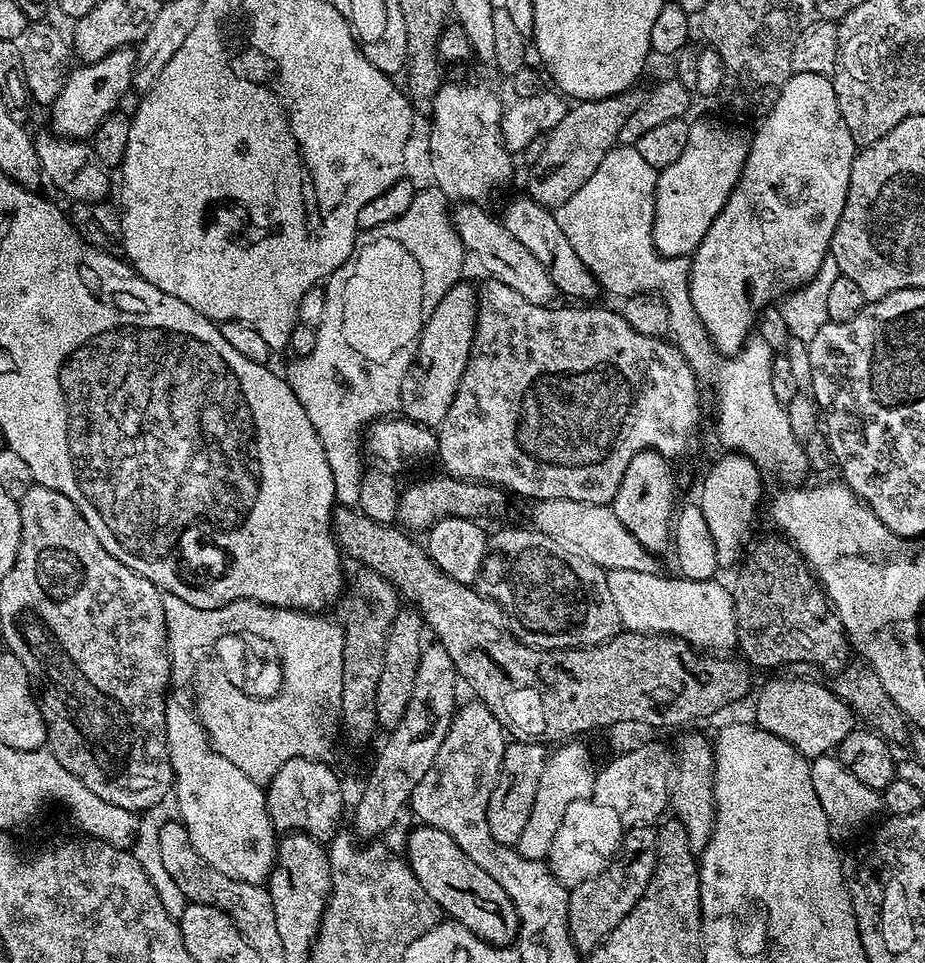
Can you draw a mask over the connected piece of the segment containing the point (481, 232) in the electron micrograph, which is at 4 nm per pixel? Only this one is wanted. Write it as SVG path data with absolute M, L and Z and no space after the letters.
M457 203L451 209L451 222L464 243L465 253L471 259L473 256L491 279L506 282L506 286L522 294L526 302L551 305L555 301L552 299L557 299L558 291L554 282L550 282L550 274L546 274L546 266L542 266L542 262L538 262L538 258L534 258L534 254L530 254L530 250L526 250L526 246L522 246L499 219L492 220L482 209L477 203Z

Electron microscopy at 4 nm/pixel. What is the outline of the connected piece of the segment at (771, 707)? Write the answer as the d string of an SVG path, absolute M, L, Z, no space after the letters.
M768 680L761 686L760 693L758 692L759 688L755 693L755 723L762 730L782 738L806 757L829 755L842 742L842 738L846 738L846 734L850 734L853 728L857 727L858 721L848 703L839 700L827 683L819 684L816 680Z

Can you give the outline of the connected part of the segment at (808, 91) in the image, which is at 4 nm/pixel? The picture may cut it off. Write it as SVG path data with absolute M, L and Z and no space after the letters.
M793 72L788 80L780 87L780 93L772 103L772 108L759 121L756 133L751 133L748 141L748 153L740 170L740 177L736 182L736 188L728 196L728 201L714 218L710 230L706 230L706 236L692 253L688 265L688 289L690 290L690 302L694 304L694 314L698 316L706 334L712 342L713 349L719 352L721 357L727 358L740 351L745 340L753 331L758 320L758 310L764 310L773 303L772 300L779 292L787 293L789 290L799 289L801 286L813 281L819 272L822 262L830 254L832 235L838 226L838 218L842 216L842 206L846 204L846 194L850 184L850 166L852 159L856 157L858 145L855 138L850 134L846 122L842 118L839 109L834 86L828 76L822 74L806 74L805 72Z

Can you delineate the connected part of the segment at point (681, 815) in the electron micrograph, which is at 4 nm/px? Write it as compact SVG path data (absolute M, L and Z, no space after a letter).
M684 730L679 733L680 736L676 740L676 752L674 748L674 767L670 773L670 787L668 789L668 803L670 805L670 812L671 815L676 819L678 822L682 822L682 827L686 830L686 839L690 841L690 850L699 854L705 846L708 844L710 840L710 834L714 830L714 822L716 821L716 799L714 798L714 770L716 769L716 758L714 755L714 744L711 739L708 740L706 737L703 736L700 732L688 732L692 730Z

